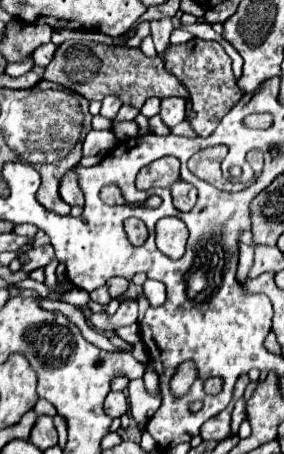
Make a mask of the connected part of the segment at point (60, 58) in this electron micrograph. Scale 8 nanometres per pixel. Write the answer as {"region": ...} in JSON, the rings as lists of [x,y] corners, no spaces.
{"region":[[[61,43],[55,51],[53,61],[45,67],[43,79],[59,83],[79,95],[83,95],[89,101],[101,101],[107,95],[115,95],[125,105],[133,105],[137,109],[143,107],[147,97],[157,95],[159,99],[177,95],[187,99],[189,93],[183,87],[183,83],[165,71],[161,57],[145,57],[139,47],[127,47],[127,45],[103,45],[103,43],[89,43],[89,51],[83,53],[75,45]]]}

